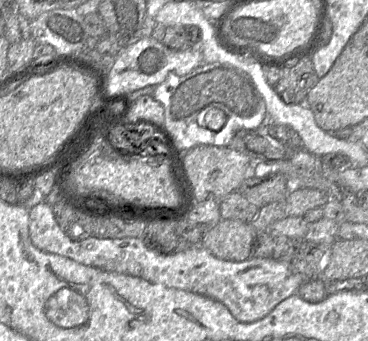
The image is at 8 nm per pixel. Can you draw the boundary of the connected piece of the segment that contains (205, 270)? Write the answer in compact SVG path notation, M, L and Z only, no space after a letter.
M45 202L29 210L29 235L33 245L41 251L68 257L83 265L95 267L108 272L115 272L140 277L151 283L194 292L224 304L233 317L242 323L257 321L269 314L280 302L296 294L305 282L304 277L291 268L291 264L277 261L271 257L251 257L242 262L231 262L217 258L203 246L192 248L172 255L150 250L141 238L99 239L89 237L81 241L72 240L57 223L52 206Z

